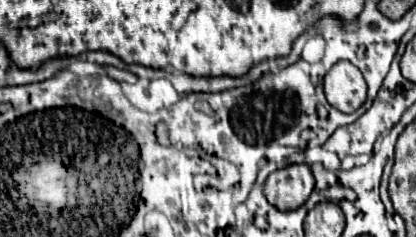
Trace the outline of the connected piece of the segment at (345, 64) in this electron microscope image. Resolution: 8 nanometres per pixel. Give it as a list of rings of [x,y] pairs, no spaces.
[[[338,61],[325,75],[328,103],[342,113],[354,113],[366,101],[366,81],[350,61]]]

